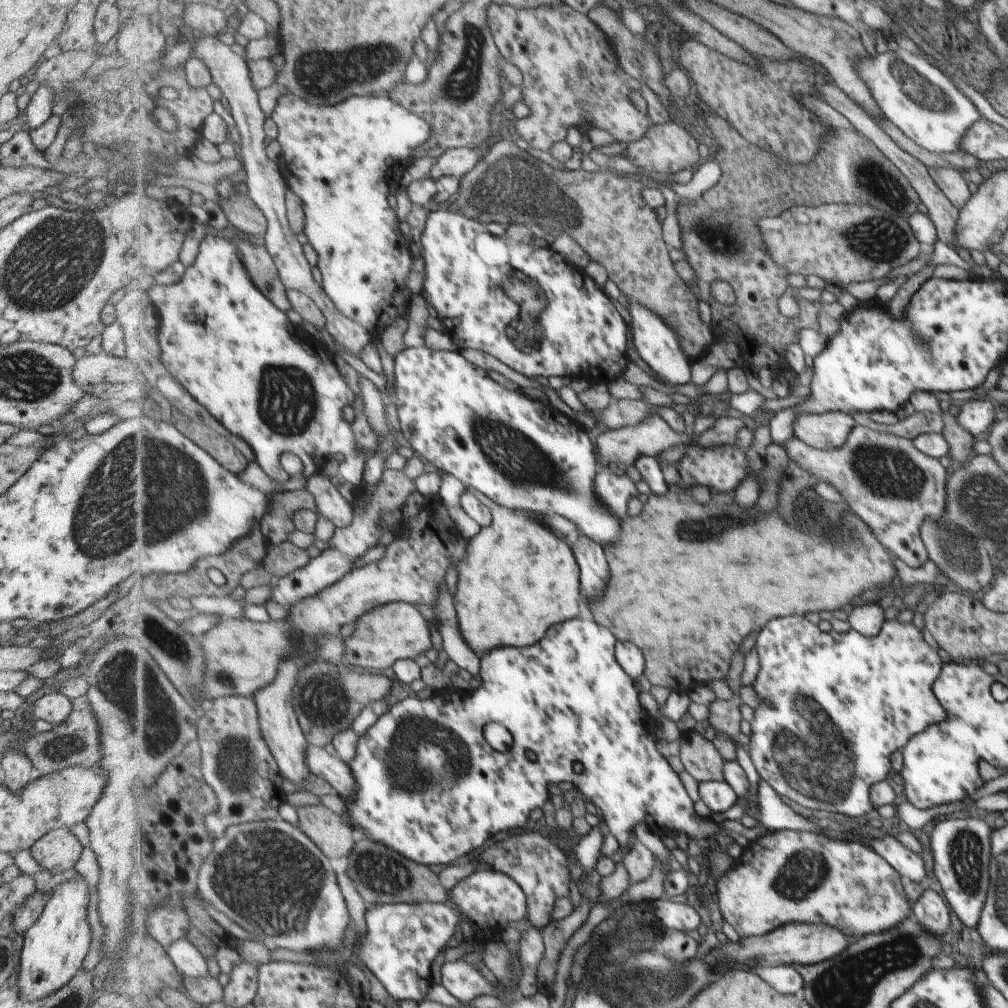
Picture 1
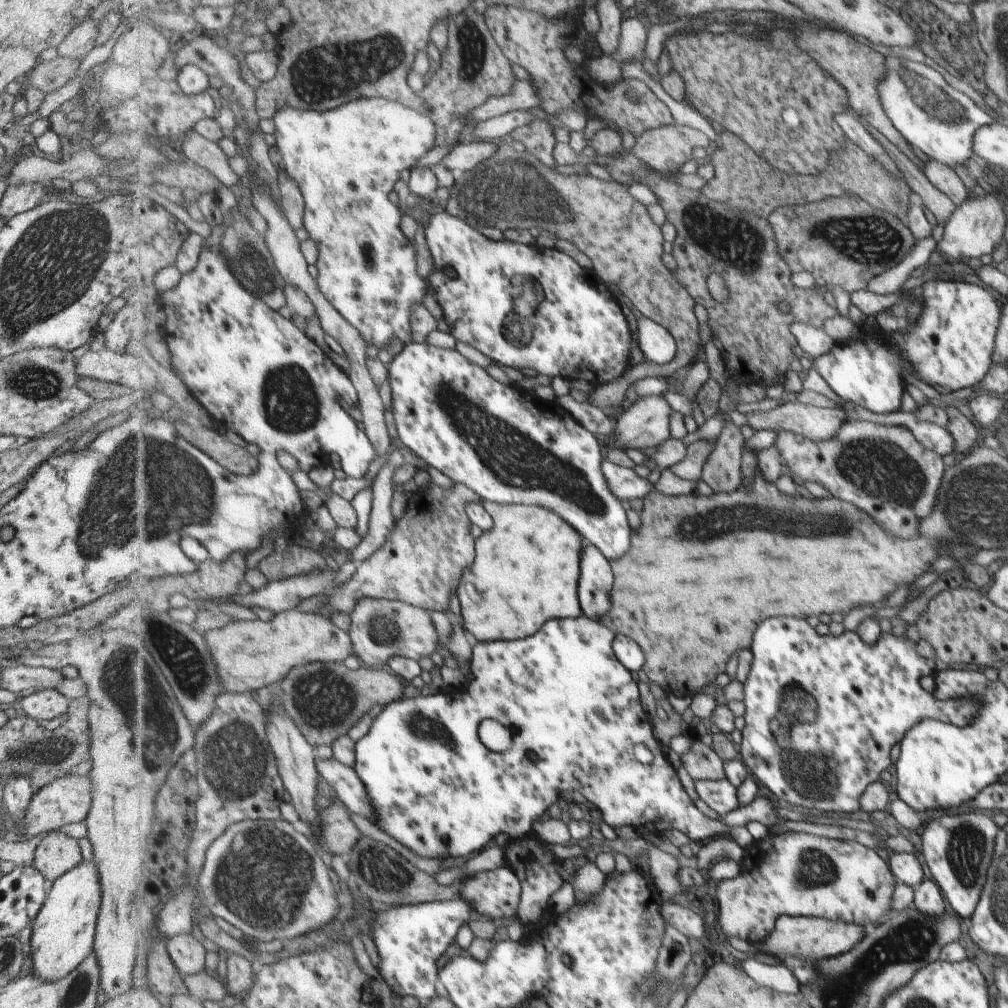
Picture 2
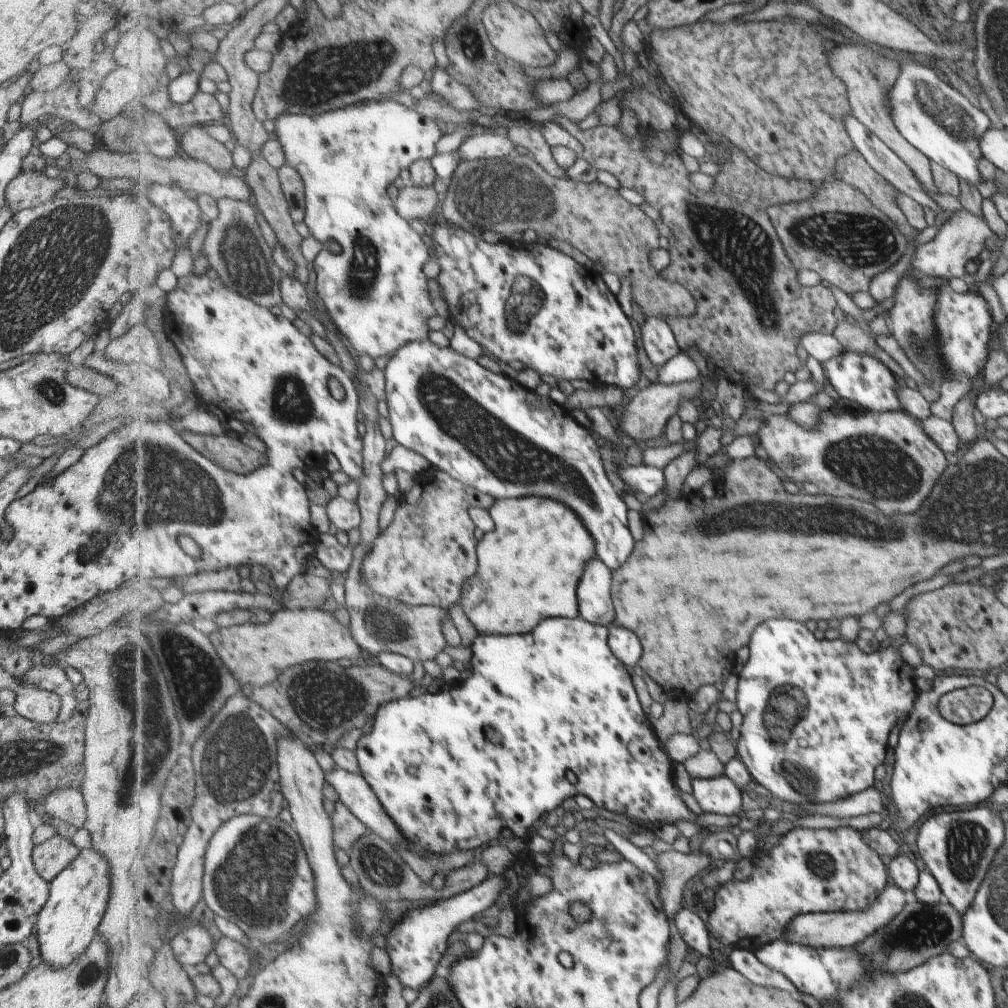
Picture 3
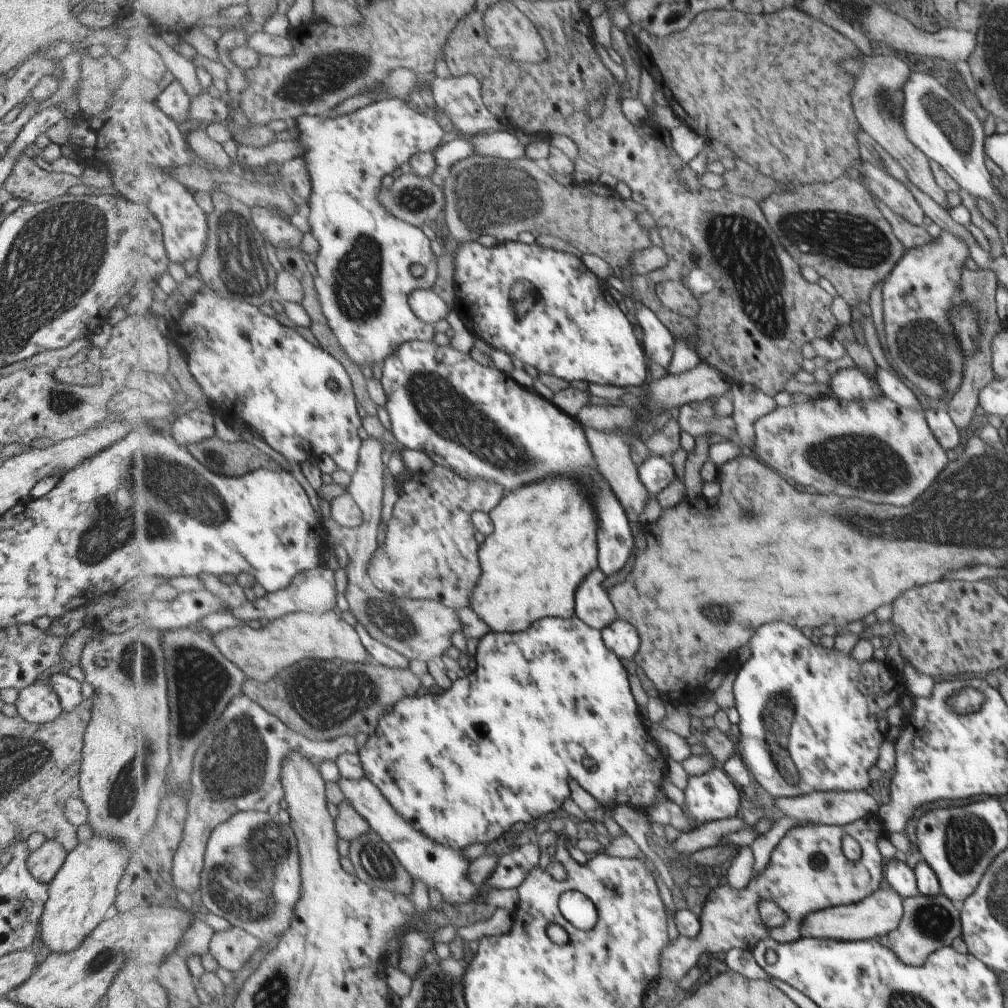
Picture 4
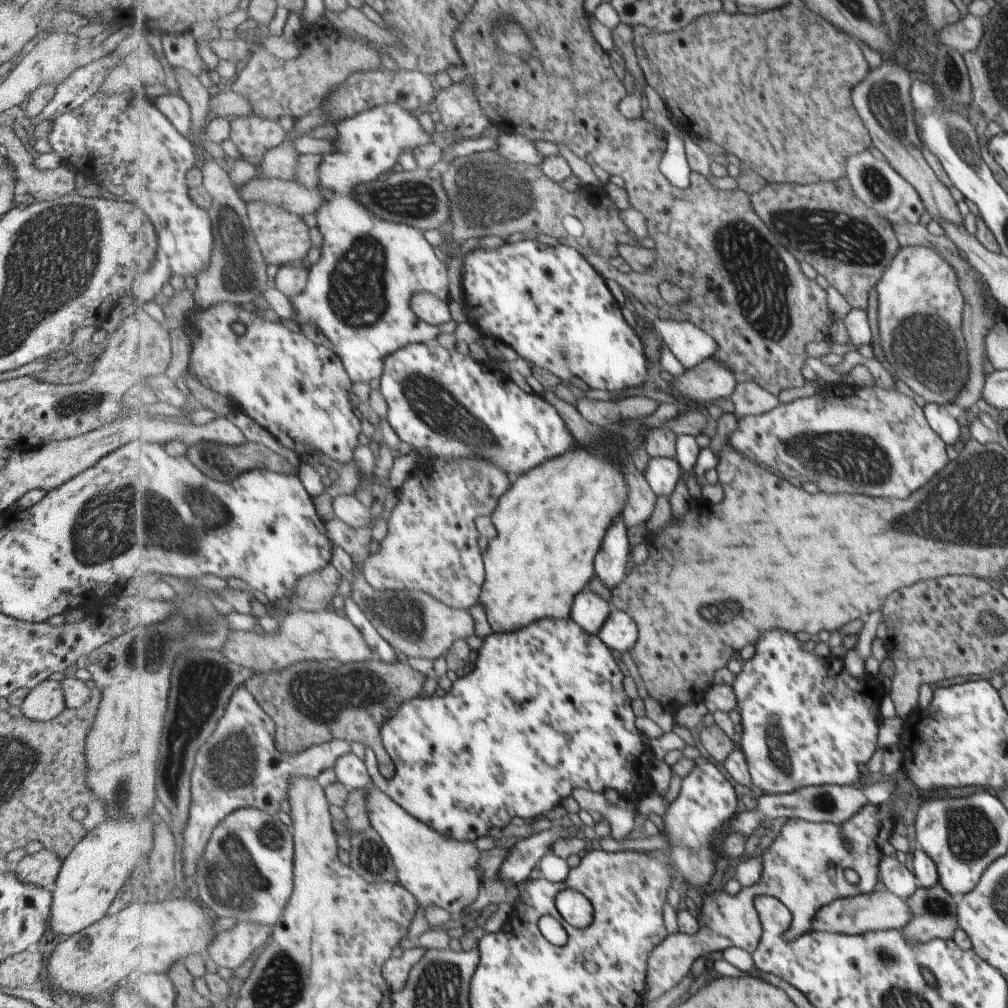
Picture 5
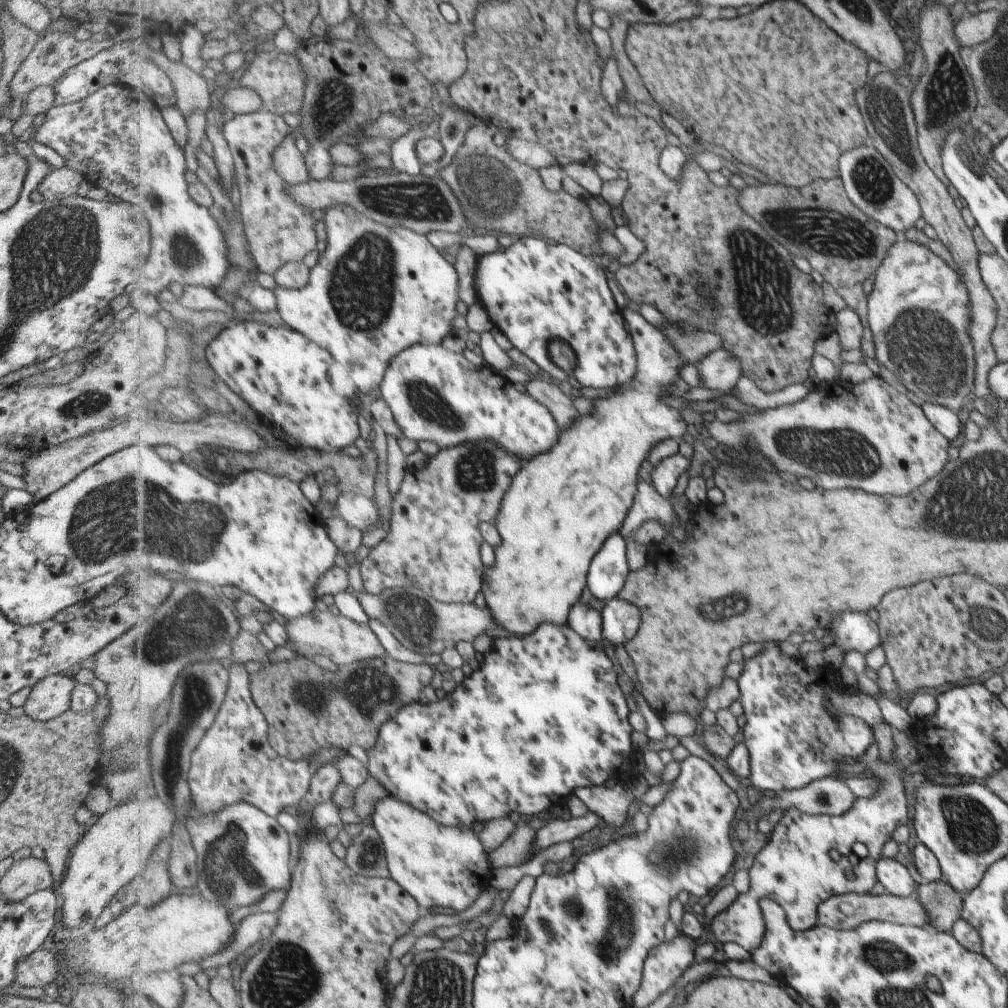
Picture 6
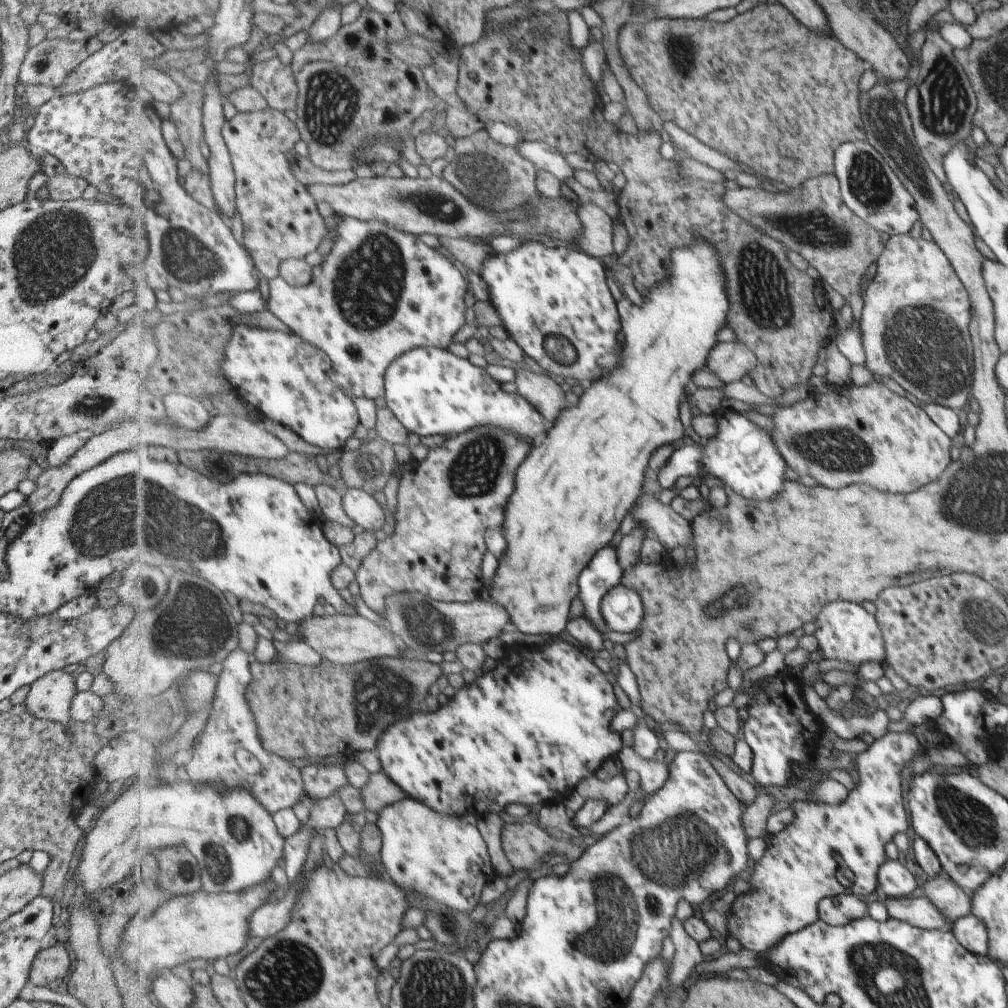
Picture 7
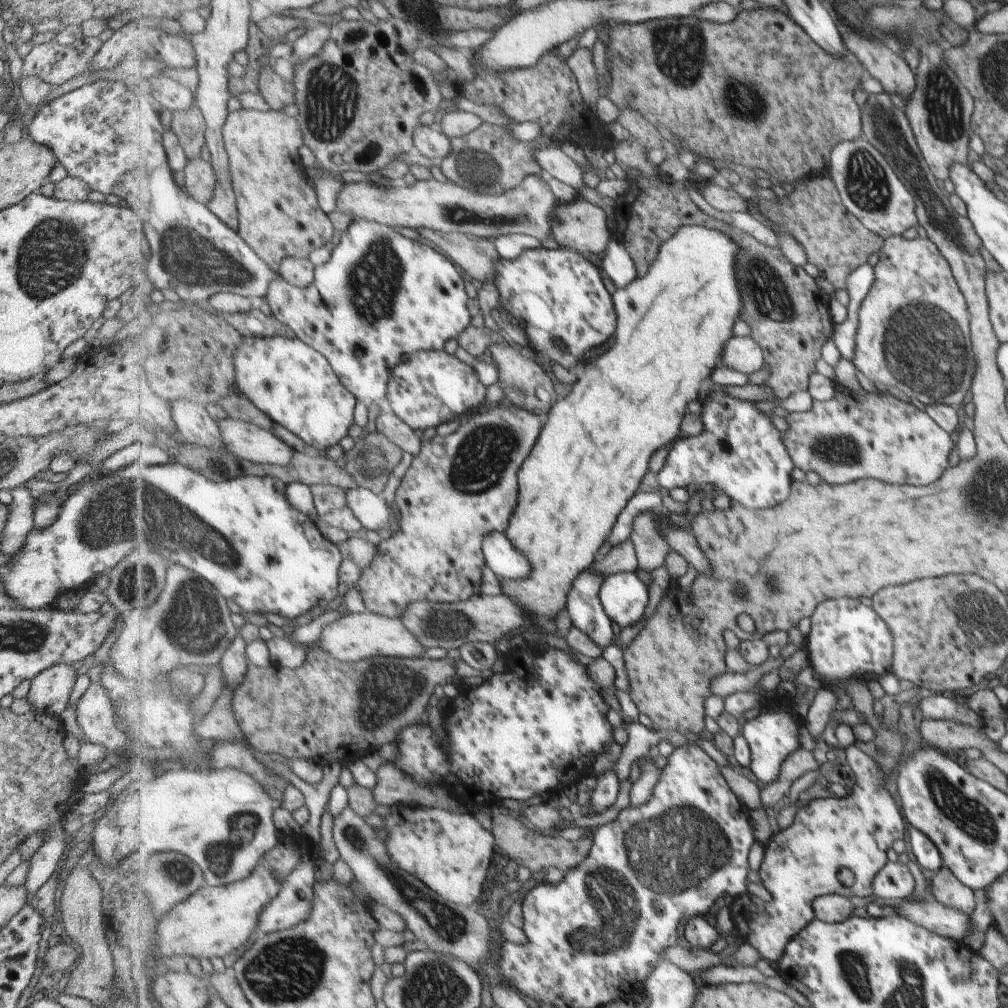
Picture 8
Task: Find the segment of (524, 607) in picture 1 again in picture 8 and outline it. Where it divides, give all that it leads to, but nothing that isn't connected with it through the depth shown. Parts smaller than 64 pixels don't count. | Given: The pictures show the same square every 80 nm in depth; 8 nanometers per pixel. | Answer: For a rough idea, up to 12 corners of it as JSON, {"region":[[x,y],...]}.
{"region":[[683,226],[554,406],[502,594],[558,632],[746,303],[740,246]]}

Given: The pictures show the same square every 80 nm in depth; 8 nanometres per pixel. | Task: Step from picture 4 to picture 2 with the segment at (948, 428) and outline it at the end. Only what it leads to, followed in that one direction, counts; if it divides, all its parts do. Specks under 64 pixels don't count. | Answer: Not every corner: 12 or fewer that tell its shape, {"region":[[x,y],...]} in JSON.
{"region":[[842,402],[848,419],[902,425],[926,449],[954,453],[953,436],[915,412],[877,413]]}

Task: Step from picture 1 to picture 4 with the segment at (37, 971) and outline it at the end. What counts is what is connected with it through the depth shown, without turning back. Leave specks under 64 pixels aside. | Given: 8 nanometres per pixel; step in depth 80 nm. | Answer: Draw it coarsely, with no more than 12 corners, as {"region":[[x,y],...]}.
{"region":[[95,835],[48,884],[40,936],[75,951],[113,912],[128,853]]}

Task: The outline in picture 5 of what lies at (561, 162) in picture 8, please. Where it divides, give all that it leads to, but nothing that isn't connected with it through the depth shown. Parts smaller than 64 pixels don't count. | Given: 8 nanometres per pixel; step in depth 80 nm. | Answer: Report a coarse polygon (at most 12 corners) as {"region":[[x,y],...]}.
{"region":[[501,130],[498,152],[508,163],[538,166],[546,158],[525,136]]}

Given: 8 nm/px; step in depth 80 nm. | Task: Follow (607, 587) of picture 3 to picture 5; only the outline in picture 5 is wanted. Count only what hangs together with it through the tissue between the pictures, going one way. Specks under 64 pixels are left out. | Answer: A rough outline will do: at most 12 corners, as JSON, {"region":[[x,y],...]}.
{"region":[[588,585],[575,600],[572,619],[600,634],[610,602]]}

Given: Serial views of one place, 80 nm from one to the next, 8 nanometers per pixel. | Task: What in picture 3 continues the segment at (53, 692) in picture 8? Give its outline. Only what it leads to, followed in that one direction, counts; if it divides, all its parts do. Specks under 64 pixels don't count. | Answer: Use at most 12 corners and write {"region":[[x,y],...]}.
{"region":[[24,686],[13,706],[35,723],[54,723],[61,698]]}

